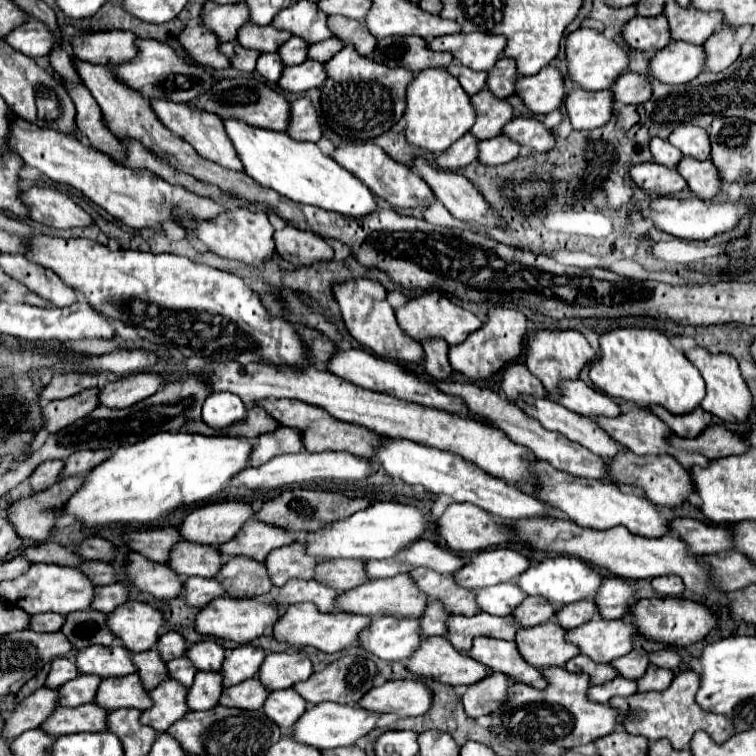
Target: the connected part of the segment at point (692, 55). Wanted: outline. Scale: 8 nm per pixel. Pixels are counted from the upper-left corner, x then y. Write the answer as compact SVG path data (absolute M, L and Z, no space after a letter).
M670 42L664 50L660 50L650 60L650 72L660 82L666 82L666 84L684 84L684 82L696 78L700 72L704 72L704 58L706 58L704 46L692 46L690 42Z

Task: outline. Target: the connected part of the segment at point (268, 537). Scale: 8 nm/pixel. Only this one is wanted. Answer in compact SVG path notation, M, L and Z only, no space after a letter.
M250 520L244 524L244 530L236 534L230 542L222 544L220 550L226 556L248 556L254 560L264 560L272 550L292 544L294 536L278 526L268 526L260 520Z

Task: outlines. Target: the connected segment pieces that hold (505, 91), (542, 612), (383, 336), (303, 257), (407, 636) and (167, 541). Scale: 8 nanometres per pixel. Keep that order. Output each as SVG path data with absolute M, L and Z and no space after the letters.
M500 58L496 66L488 72L488 88L498 98L508 98L516 94L516 80L518 80L518 68L516 60L512 58Z
M528 596L514 612L512 616L516 616L516 620L520 622L520 626L530 628L530 626L538 626L544 624L548 620L554 618L556 614L556 606L550 606L550 602L546 598L532 598Z
M354 278L354 280L344 280L332 286L334 298L340 306L342 320L348 328L348 332L364 346L374 350L374 354L400 362L400 364L422 364L424 350L420 342L412 342L404 330L400 330L392 306L386 302L386 290L378 280L370 278Z
M287 225L273 235L275 250L292 264L312 264L318 260L330 260L334 256L332 246L314 232L303 231Z
M378 618L360 634L360 644L382 660L406 662L424 640L420 626L422 622L412 618Z
M176 526L170 528L158 528L158 530L140 530L126 534L124 542L144 556L148 556L154 562L168 562L172 554L172 546L176 546L182 540Z

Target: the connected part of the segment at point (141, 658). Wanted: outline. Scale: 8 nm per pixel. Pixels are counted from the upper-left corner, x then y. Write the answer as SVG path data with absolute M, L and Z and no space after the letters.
M156 648L134 654L132 658L134 658L136 666L138 666L138 676L140 676L146 690L156 688L160 682L164 682L168 678L166 662L160 658L160 652Z

